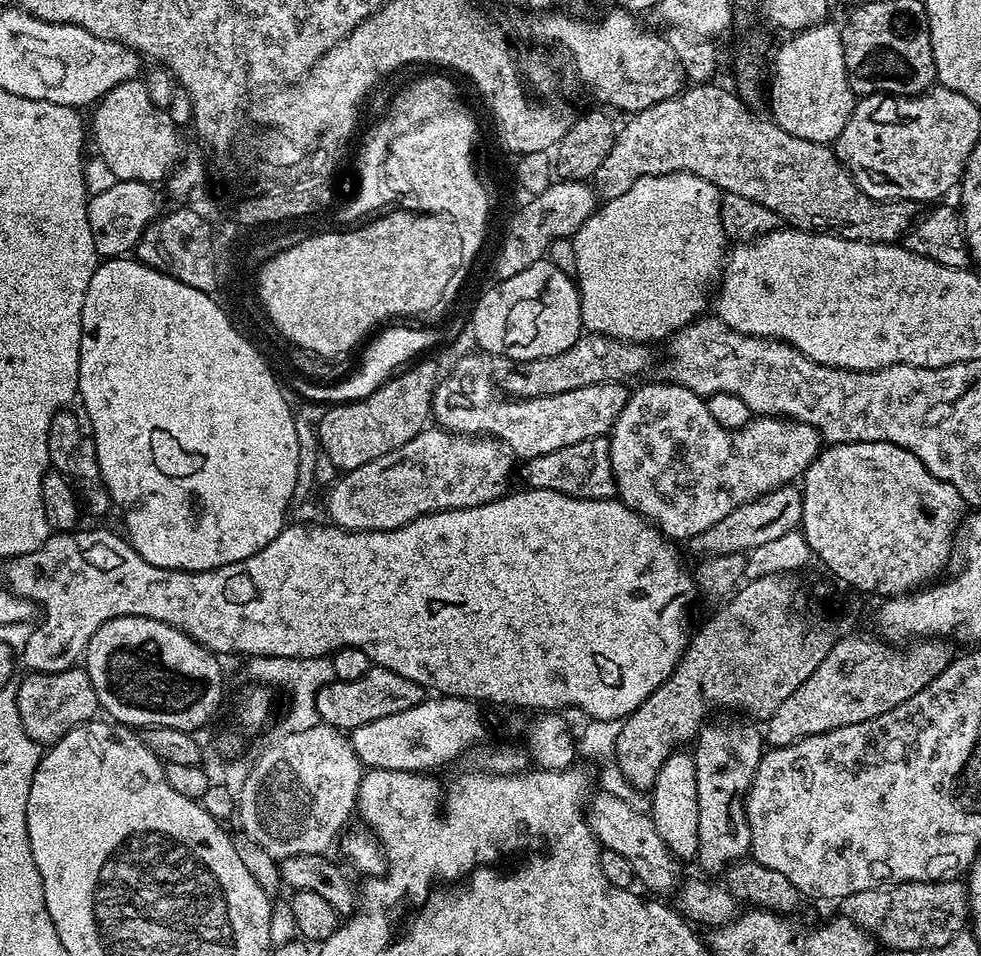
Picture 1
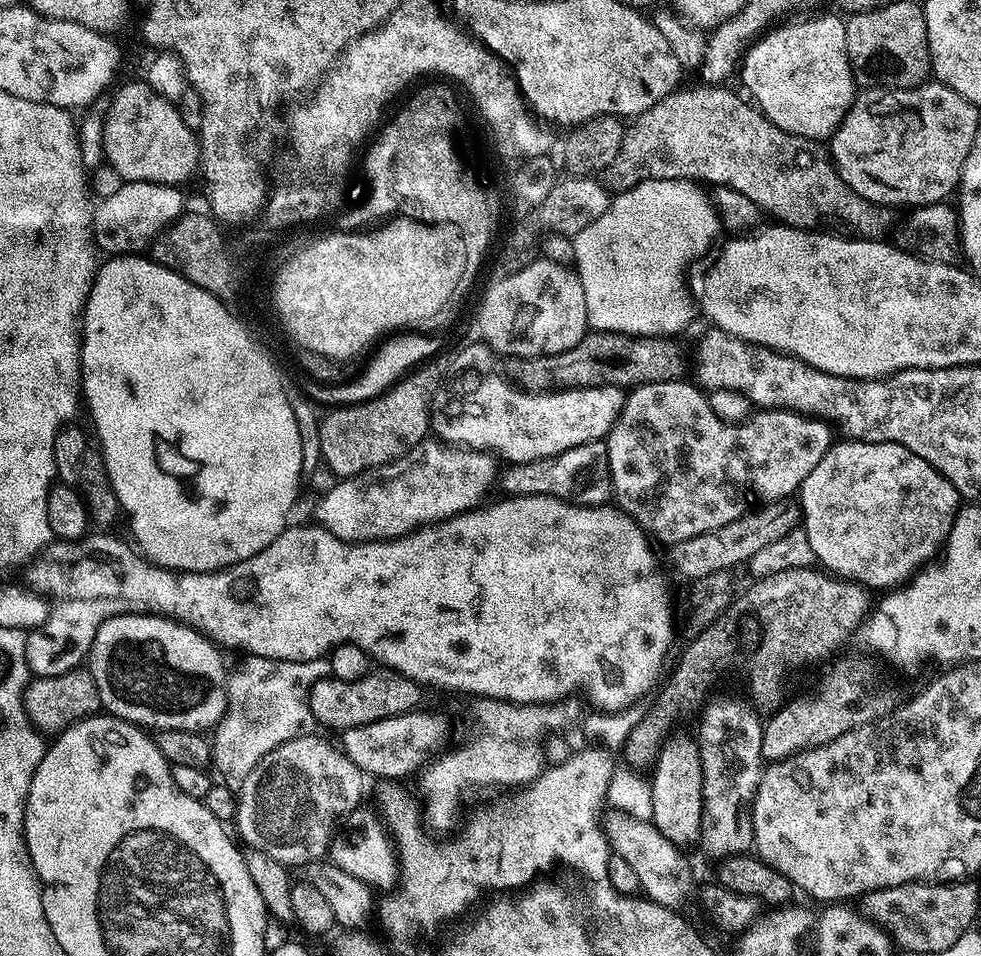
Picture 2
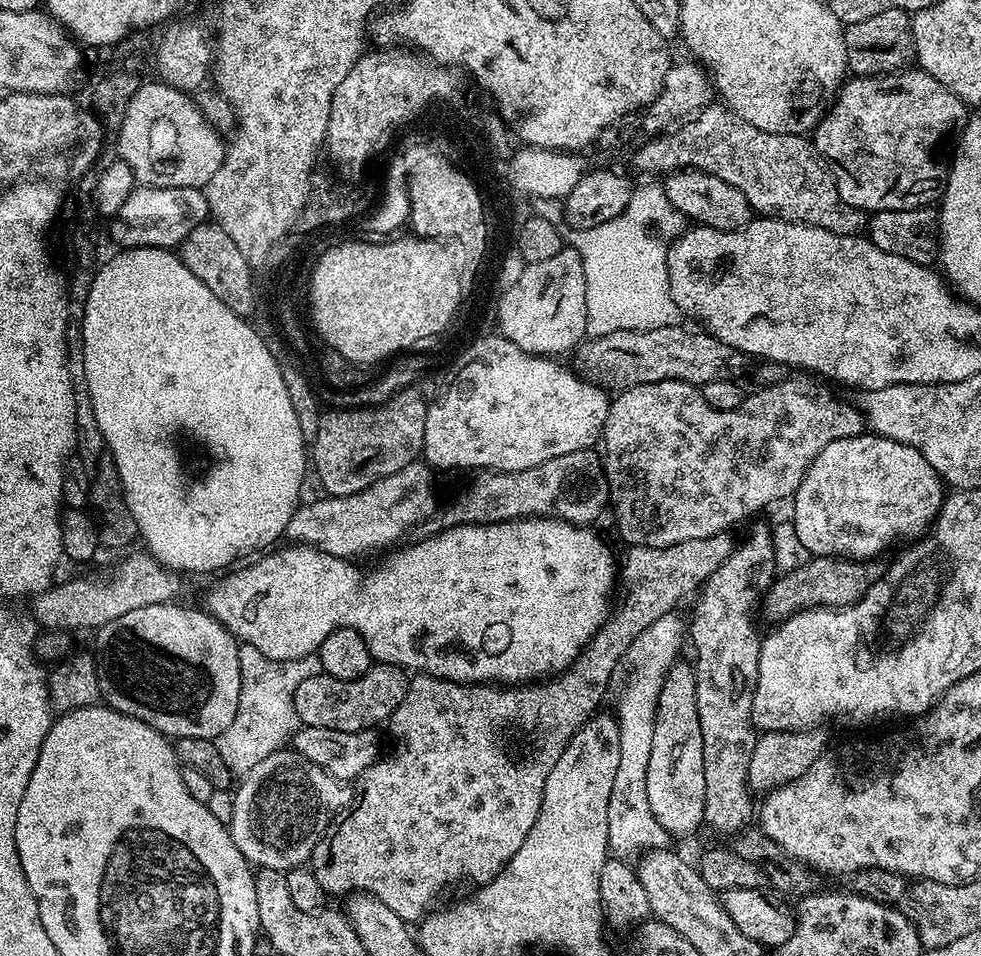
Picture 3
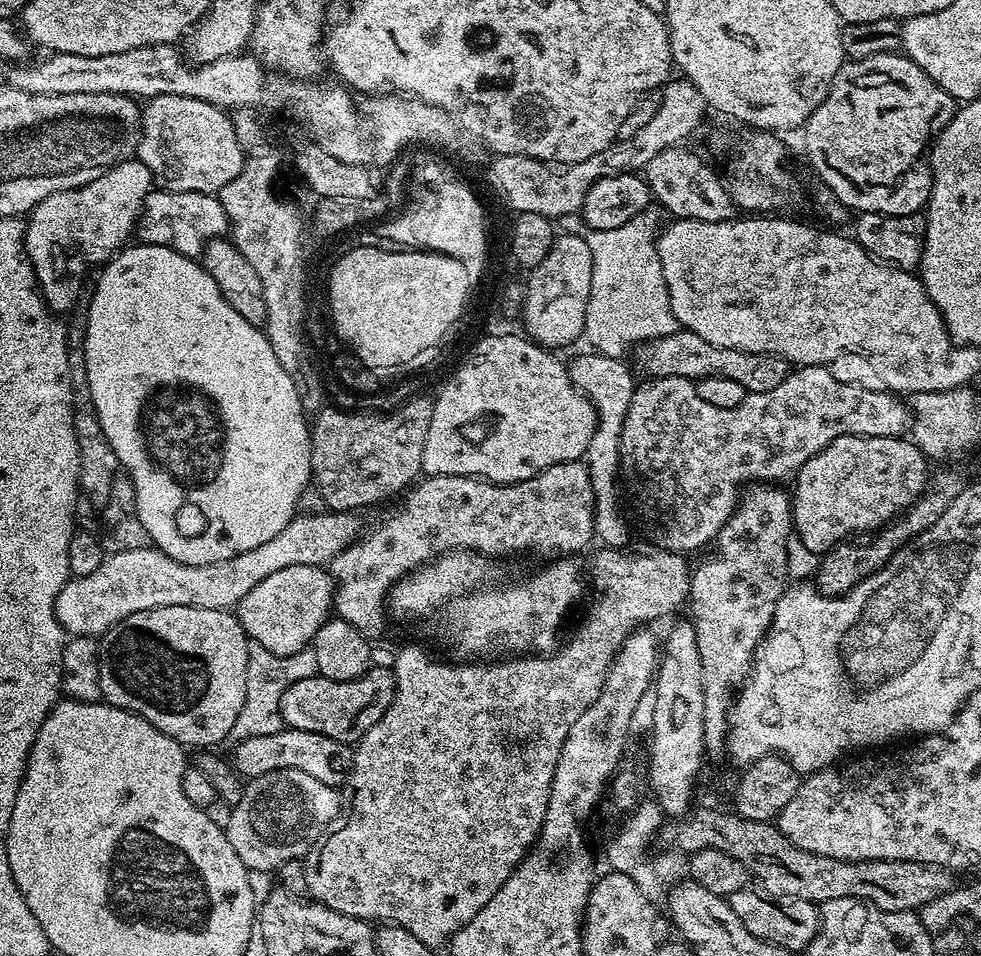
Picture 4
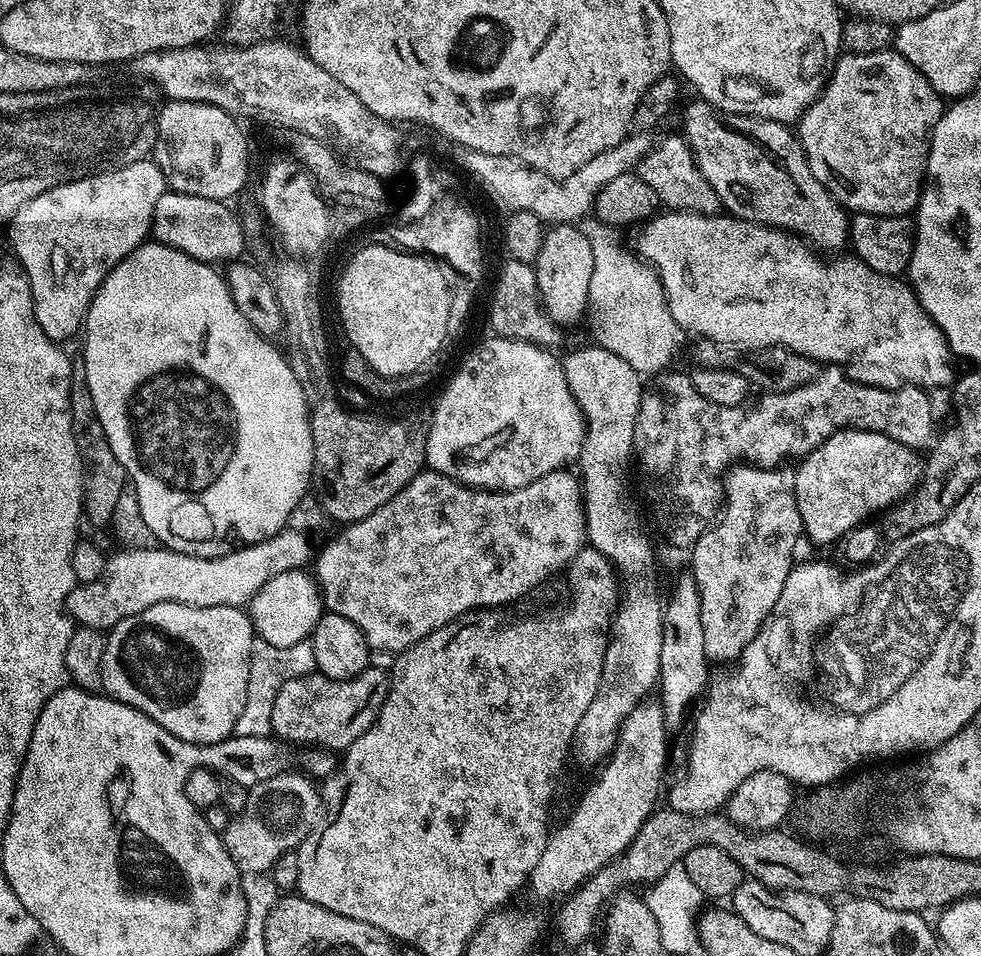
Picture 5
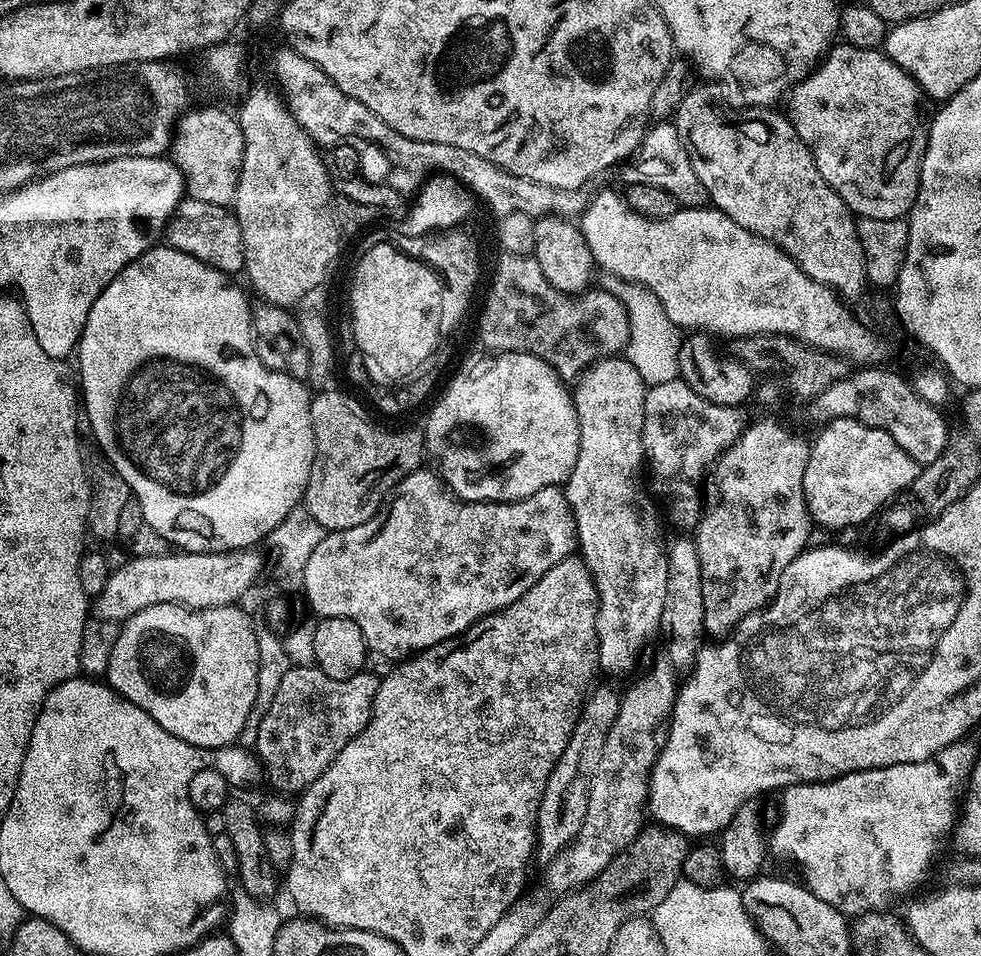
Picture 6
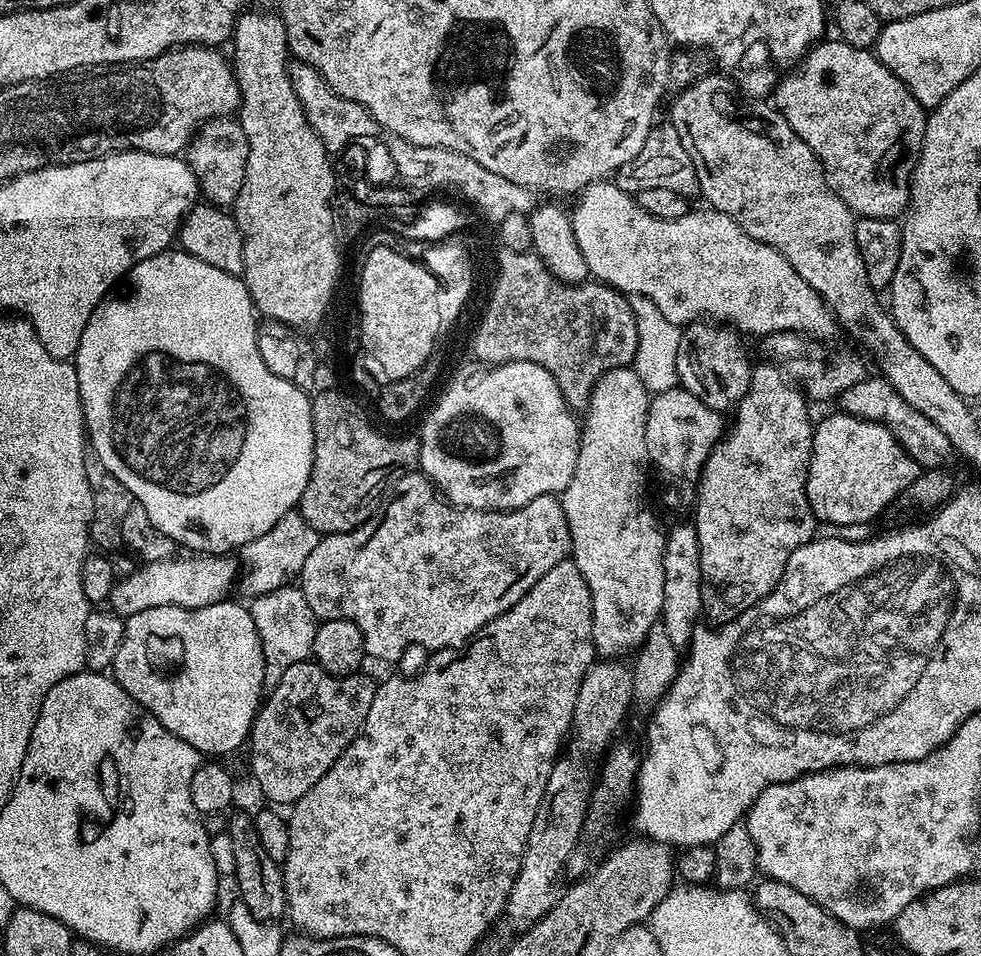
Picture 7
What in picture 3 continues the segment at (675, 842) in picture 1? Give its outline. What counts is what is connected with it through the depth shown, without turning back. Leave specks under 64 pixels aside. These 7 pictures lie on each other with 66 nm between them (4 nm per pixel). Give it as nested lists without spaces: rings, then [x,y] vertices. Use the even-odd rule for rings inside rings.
[[[691,663],[674,664],[666,674],[658,696],[654,736],[646,769],[646,791],[654,818],[672,838],[688,836],[702,828],[706,806],[706,770],[702,762],[696,670]]]

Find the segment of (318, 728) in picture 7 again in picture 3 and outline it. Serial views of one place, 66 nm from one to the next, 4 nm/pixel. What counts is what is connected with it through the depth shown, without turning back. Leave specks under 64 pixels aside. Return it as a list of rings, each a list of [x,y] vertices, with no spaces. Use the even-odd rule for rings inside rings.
[[[383,662],[373,663],[362,678],[339,680],[323,674],[314,678],[306,678],[302,686],[294,694],[294,706],[304,726],[322,726],[326,730],[342,730],[343,732],[366,732],[375,729],[375,724],[391,721],[394,710],[406,698],[406,690],[410,676],[397,664]]]

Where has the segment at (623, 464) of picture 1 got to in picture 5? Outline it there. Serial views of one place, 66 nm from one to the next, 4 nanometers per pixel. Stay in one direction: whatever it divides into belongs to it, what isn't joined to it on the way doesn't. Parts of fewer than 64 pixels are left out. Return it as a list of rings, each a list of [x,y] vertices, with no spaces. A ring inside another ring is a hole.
[[[828,366],[817,371],[806,386],[785,392],[765,392],[757,395],[756,401],[753,399],[738,406],[718,406],[714,402],[706,402],[706,398],[694,390],[694,382],[687,371],[672,371],[657,375],[652,380],[653,384],[643,389],[632,450],[638,464],[644,467],[644,496],[648,499],[648,508],[661,534],[676,548],[691,549],[700,535],[712,527],[724,502],[726,473],[741,462],[755,464],[757,468],[779,468],[785,462],[792,462],[788,460],[808,456],[815,448],[822,446],[826,438],[844,428],[881,432],[913,450],[927,449],[934,440],[932,431],[936,428],[936,420],[932,417],[932,404],[925,389],[911,386],[879,388],[873,384],[859,384],[839,366]]]

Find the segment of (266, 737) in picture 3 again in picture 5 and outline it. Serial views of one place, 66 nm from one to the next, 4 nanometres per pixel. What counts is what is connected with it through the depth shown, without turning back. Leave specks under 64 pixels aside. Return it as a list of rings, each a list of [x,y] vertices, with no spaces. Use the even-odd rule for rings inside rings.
[[[256,638],[252,641],[250,654],[250,686],[246,690],[246,706],[242,706],[242,714],[236,723],[235,735],[266,736],[272,732],[272,715],[274,714],[274,698],[278,698],[278,690],[290,682],[290,678],[310,676],[316,672],[314,662],[314,646],[303,640],[289,648],[270,646],[270,642]]]

